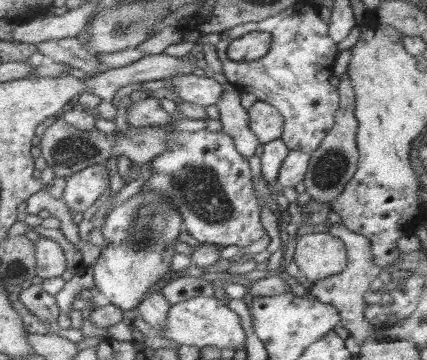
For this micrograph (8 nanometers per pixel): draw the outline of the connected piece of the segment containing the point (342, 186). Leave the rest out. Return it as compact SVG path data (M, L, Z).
M349 66L346 67L345 73L339 77L337 89L338 95L340 95L341 108L337 114L337 124L335 125L334 133L326 136L326 139L321 143L321 147L310 154L310 169L303 182L307 193L312 198L317 202L330 205L348 187L361 163L361 153L357 146L359 121L356 116L356 109L358 93L354 90L354 82L350 80L350 71L348 69Z

